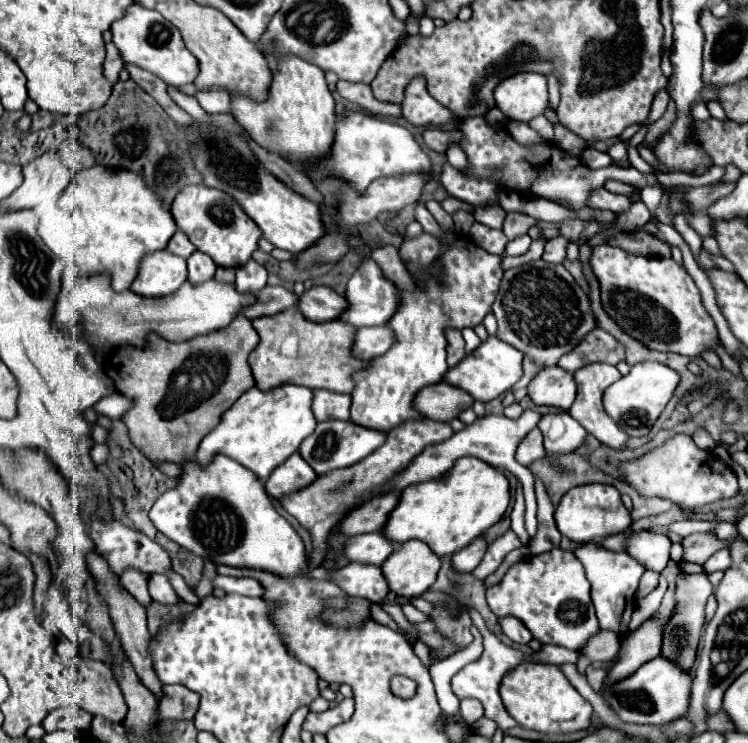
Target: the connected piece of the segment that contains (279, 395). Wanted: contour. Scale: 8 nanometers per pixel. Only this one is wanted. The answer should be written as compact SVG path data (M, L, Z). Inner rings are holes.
M280 385L268 393L262 393L256 387L248 389L222 415L220 423L202 439L196 451L196 463L208 465L208 461L212 461L216 455L226 455L248 467L248 471L252 471L260 481L266 481L270 473L280 467L314 431L316 419L310 403L312 389L300 385Z

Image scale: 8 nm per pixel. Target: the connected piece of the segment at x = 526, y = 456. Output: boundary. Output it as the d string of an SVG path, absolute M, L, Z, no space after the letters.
M532 429L532 433L528 433L528 437L524 437L524 441L520 441L518 449L516 449L516 461L520 465L530 465L532 461L544 459L544 445L542 445L542 433L540 429Z

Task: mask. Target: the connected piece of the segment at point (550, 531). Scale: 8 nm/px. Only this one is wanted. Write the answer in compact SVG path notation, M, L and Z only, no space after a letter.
M536 479L536 497L538 497L538 533L532 537L530 543L530 553L542 553L558 547L562 535L554 523L554 505L550 503L544 485Z

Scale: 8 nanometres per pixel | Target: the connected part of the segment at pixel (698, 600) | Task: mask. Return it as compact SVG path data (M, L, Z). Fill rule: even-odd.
M678 571L676 575L676 591L674 591L674 613L670 621L664 625L664 639L662 639L662 657L680 665L684 671L690 671L696 659L696 649L700 635L706 625L706 599L714 593L712 583L708 581L706 573L684 573Z

